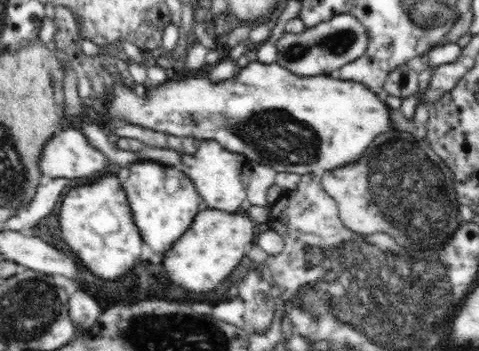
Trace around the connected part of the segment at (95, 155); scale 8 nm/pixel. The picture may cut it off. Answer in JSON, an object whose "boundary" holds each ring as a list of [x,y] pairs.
{"boundary":[[[67,124],[52,139],[44,145],[42,149],[42,159],[40,159],[40,169],[42,169],[42,178],[68,178],[68,179],[94,179],[102,176],[104,173],[113,171],[115,167],[112,161],[107,158],[99,149],[96,149],[80,129],[72,124]]]}

